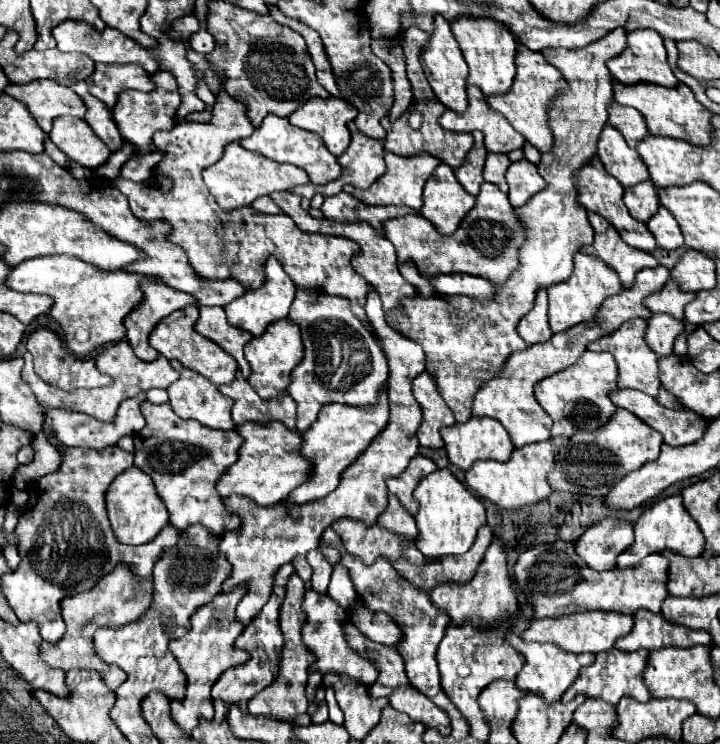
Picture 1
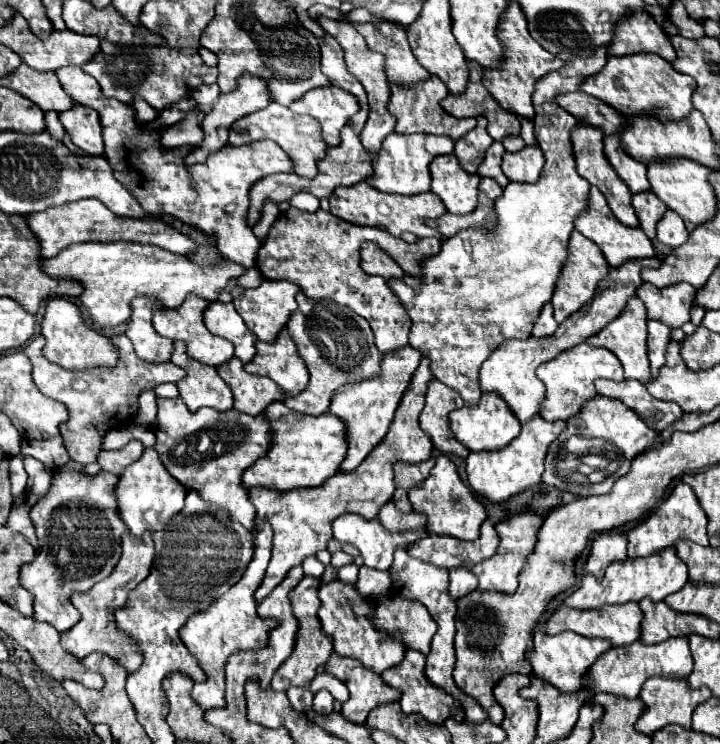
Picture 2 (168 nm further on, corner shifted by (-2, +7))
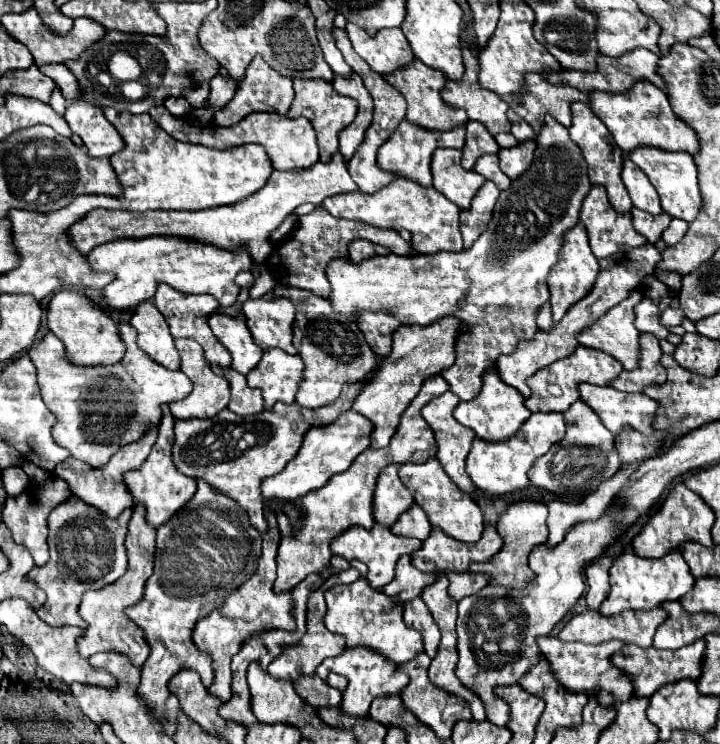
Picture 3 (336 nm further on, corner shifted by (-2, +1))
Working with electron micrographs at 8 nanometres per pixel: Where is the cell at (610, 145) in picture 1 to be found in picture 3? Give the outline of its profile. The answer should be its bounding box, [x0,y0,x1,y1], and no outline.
[622,155,662,215]

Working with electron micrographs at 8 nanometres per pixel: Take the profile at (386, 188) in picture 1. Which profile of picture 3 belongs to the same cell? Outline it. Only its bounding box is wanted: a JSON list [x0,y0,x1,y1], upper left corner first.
[378,121,466,187]

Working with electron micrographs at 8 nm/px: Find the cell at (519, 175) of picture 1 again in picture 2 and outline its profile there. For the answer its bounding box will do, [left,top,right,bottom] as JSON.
[502,145,544,183]

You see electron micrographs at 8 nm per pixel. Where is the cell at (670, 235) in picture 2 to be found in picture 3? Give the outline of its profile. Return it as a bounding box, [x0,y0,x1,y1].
[662,219,688,247]

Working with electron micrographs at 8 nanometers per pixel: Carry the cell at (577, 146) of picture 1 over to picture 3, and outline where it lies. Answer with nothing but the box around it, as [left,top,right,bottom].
[326,115,592,401]

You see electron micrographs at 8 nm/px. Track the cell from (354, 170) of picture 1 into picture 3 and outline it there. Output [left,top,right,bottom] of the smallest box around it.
[68,153,358,263]

